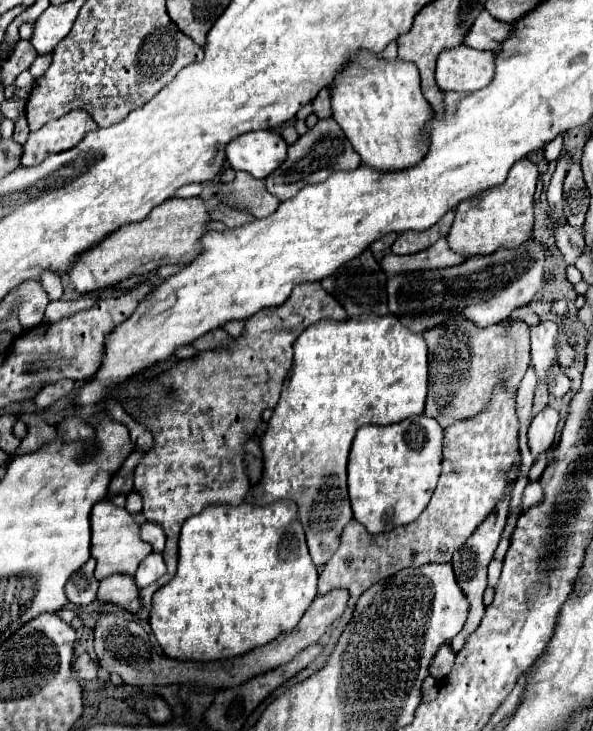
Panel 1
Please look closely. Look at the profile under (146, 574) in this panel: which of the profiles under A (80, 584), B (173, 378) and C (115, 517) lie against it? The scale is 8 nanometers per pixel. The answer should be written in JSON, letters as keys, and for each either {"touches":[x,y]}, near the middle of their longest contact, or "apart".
{"A":"apart","B":{"touches":[161,576]},"C":{"touches":[140,562]}}

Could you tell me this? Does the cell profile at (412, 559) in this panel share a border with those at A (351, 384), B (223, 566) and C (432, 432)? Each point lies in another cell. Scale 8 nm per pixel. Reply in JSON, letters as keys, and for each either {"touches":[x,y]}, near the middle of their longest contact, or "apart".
{"A":{"touches":[339,543]},"B":{"touches":[317,581]},"C":{"touches":[424,507]}}

